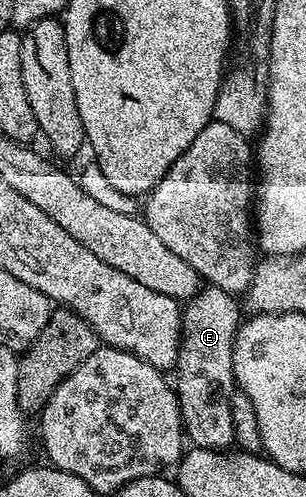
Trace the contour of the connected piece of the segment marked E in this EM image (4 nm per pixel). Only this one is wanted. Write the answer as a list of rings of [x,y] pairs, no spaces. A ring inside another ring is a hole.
[[[203,286],[200,287],[198,294],[186,301],[181,308],[183,338],[179,342],[179,358],[173,369],[174,375],[179,375],[176,380],[173,380],[175,397],[179,399],[186,439],[196,448],[204,448],[214,452],[230,449],[235,444],[233,410],[231,409],[231,397],[237,391],[233,366],[234,342],[237,331],[235,300],[236,297],[232,293],[212,286]]]

